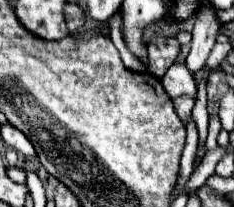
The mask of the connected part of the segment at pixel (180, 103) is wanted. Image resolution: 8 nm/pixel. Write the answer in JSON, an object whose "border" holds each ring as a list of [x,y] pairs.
{"border":[[[182,95],[173,100],[175,110],[181,121],[186,126],[187,119],[191,116],[192,109],[195,105],[195,99],[187,95]]]}

